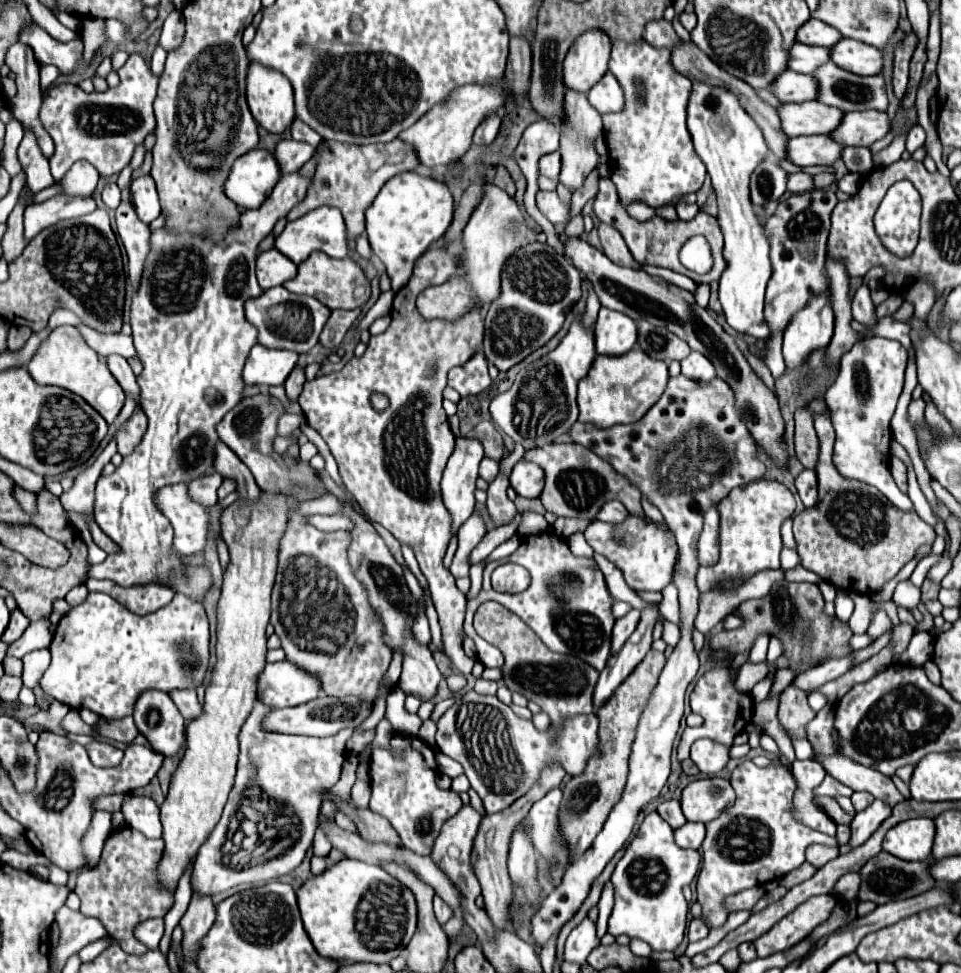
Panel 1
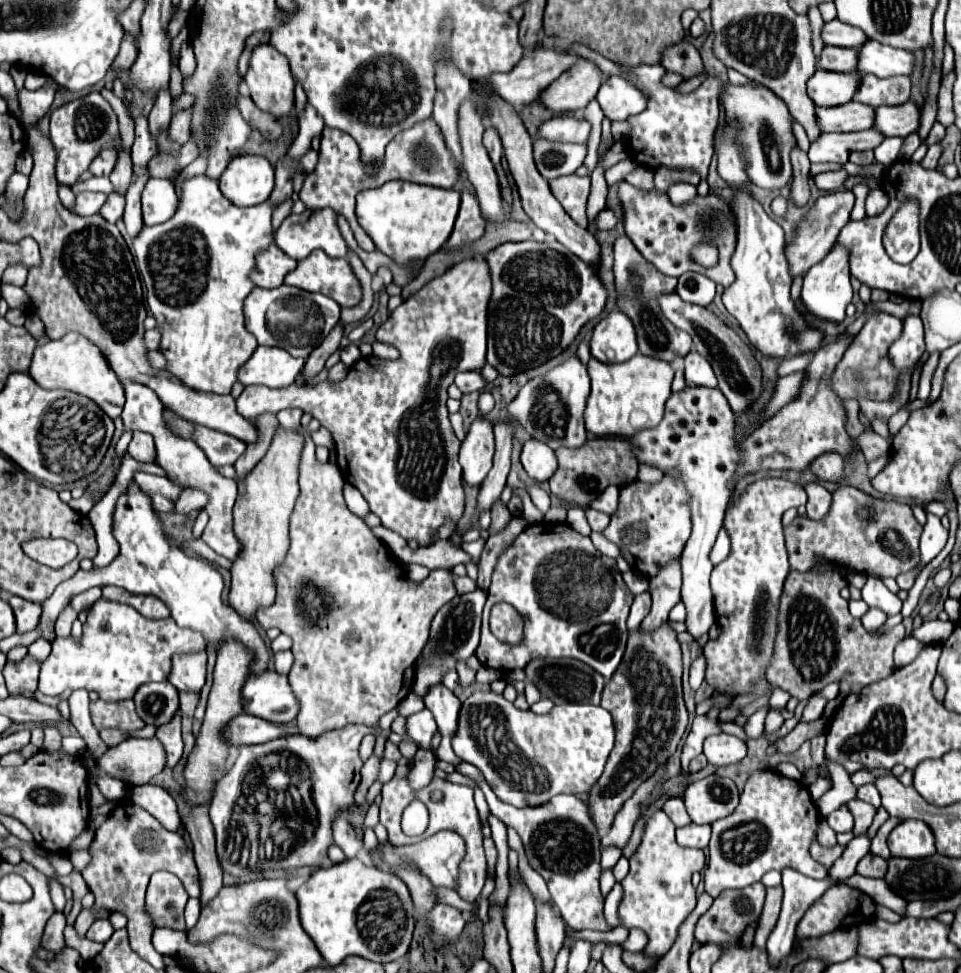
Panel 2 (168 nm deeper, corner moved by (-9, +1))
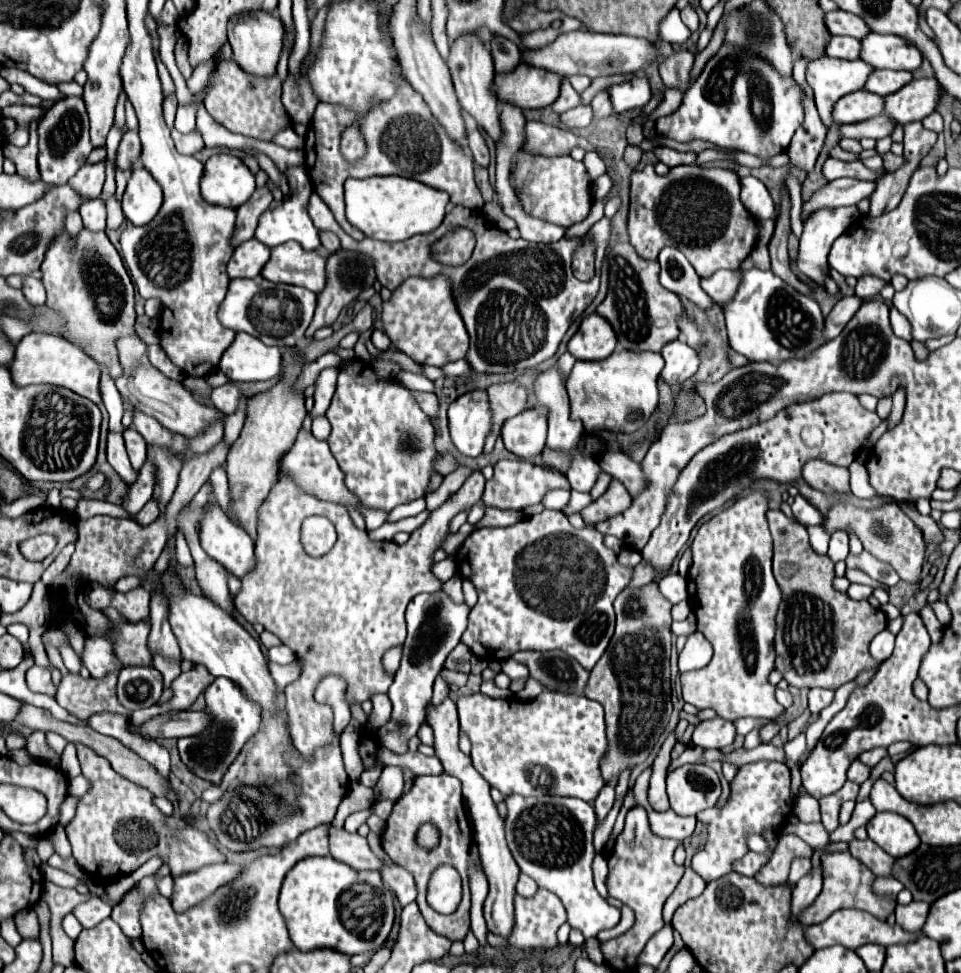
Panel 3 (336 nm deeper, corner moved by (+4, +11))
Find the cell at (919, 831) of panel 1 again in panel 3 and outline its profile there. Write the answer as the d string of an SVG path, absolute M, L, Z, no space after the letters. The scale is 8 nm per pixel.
M879 812L867 822L869 838L881 846L893 858L905 856L917 848L921 842L913 824L899 814L893 812Z

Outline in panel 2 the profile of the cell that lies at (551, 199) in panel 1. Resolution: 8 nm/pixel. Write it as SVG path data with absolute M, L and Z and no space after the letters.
M570 174L570 176L554 178L548 184L550 184L550 190L556 196L556 200L566 210L566 214L570 218L574 218L574 222L578 226L586 228L588 226L586 200L588 200L588 192L590 192L590 178L580 178L576 174Z

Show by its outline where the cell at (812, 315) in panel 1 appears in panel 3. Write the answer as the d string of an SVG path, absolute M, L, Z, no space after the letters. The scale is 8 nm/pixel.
M835 208L835 210L821 210L815 212L805 220L803 236L799 240L797 252L797 268L811 278L815 284L825 286L825 278L829 274L829 250L837 236L857 220L859 210L851 208Z

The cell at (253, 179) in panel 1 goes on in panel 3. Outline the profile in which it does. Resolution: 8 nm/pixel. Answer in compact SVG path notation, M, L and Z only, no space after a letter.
M215 154L205 162L201 196L211 204L239 208L255 190L255 174L233 154Z

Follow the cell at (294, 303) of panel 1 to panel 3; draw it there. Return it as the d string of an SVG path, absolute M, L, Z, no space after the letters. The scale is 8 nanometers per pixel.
M257 276L251 280L247 278L231 280L227 296L219 308L219 320L227 328L235 332L247 332L269 346L291 348L303 342L303 334L313 320L315 308L317 308L317 294L309 292L307 288L291 284L275 284L265 280L263 276Z

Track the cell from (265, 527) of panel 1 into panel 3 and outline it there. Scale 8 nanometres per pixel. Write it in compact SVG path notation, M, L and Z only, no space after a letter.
M285 348L283 354L283 378L269 388L267 392L255 394L247 402L247 420L241 430L241 436L235 440L235 444L229 448L225 470L229 478L229 496L231 506L229 514L235 516L241 524L241 528L257 540L257 526L259 526L259 508L269 496L271 488L275 486L279 472L281 472L281 460L285 452L291 450L301 424L307 416L305 412L305 398L301 394L293 394L291 386L297 378L297 372L301 372L303 358L295 354L295 348Z

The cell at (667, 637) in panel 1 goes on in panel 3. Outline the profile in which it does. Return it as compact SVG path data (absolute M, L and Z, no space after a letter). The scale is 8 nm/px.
M669 574L667 580L661 582L659 590L671 604L679 604L687 600L687 580L679 574Z

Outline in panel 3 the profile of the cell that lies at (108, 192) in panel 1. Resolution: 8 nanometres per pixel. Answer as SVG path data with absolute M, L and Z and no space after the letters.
M89 198L81 204L79 208L81 218L85 228L89 230L105 230L105 218L107 218L107 210L105 210L105 202L101 198Z

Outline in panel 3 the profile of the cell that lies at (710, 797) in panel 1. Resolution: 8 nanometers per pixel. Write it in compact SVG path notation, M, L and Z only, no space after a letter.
M685 764L667 774L667 796L679 816L695 816L715 806L719 794L719 776L705 764Z

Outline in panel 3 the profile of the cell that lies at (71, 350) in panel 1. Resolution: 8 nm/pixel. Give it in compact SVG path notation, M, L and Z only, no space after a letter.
M31 332L23 336L23 340L15 346L15 360L11 364L11 376L17 386L29 386L29 384L53 384L53 386L65 386L85 398L89 398L95 404L101 404L101 366L87 356L81 348L71 344L59 334L47 334L47 332Z

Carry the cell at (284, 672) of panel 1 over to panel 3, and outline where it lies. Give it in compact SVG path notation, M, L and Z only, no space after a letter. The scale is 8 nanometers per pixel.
M223 676L215 678L213 684L209 684L209 688L205 690L205 702L207 702L205 710L217 716L217 728L213 728L213 732L205 732L205 736L179 738L179 754L193 774L213 784L219 784L229 764L241 752L243 744L259 730L261 706L251 698L247 698L245 692L233 680L227 680Z

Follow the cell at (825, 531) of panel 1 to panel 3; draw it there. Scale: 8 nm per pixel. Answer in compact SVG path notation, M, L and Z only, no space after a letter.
M895 500L883 502L877 508L861 508L849 502L837 502L835 506L831 506L827 510L823 528L827 534L833 534L837 530L843 532L853 532L863 548L873 554L877 560L891 564L897 574L901 576L901 580L905 582L917 582L919 580L919 572L921 572L921 564L925 558L925 542L923 542L923 534L917 532L915 524L909 520L909 516L897 506Z

